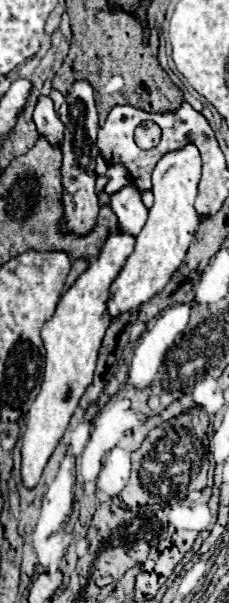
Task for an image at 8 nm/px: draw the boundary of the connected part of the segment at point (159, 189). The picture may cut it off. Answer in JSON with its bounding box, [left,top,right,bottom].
[106,144,200,318]

